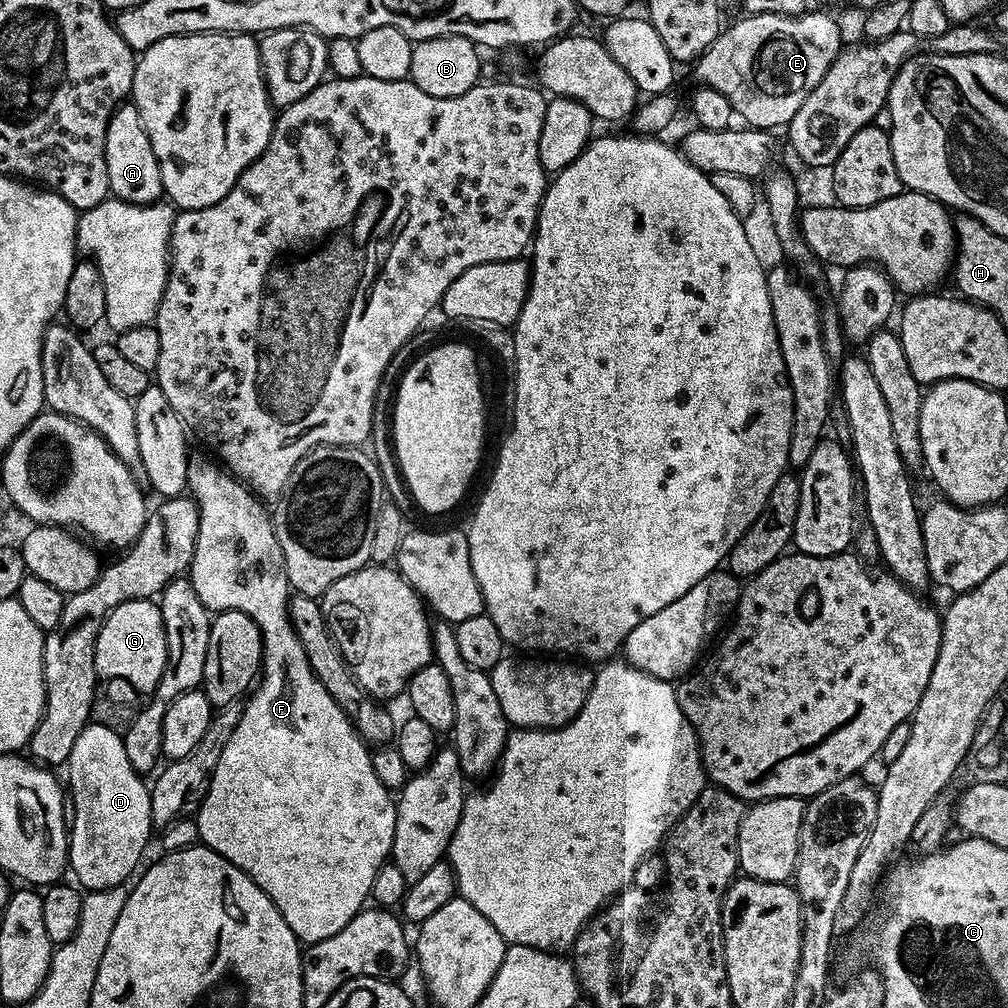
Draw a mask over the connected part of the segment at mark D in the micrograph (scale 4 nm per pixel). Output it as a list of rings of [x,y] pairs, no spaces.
[[[90,722],[78,734],[74,747],[68,755],[68,792],[73,800],[76,817],[74,826],[69,829],[68,868],[78,880],[77,885],[85,891],[109,890],[123,885],[123,881],[133,872],[153,835],[152,815],[150,814],[150,790],[141,773],[134,770],[126,755],[123,735],[109,727]]]

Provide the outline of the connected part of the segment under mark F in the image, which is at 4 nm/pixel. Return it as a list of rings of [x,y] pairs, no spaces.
[[[196,455],[188,462],[187,491],[200,505],[198,538],[190,569],[192,588],[209,613],[238,610],[254,618],[262,634],[264,659],[256,696],[249,695],[248,704],[246,700],[243,705],[238,726],[230,734],[222,758],[218,758],[208,793],[195,809],[194,823],[203,847],[222,854],[222,858],[246,873],[278,906],[286,926],[294,930],[301,942],[317,944],[338,934],[371,897],[374,874],[378,874],[392,850],[396,800],[374,772],[369,745],[360,739],[348,715],[316,677],[294,630],[288,616],[290,589],[284,555],[269,509],[264,509],[260,505],[263,503],[235,476],[216,468]]]

